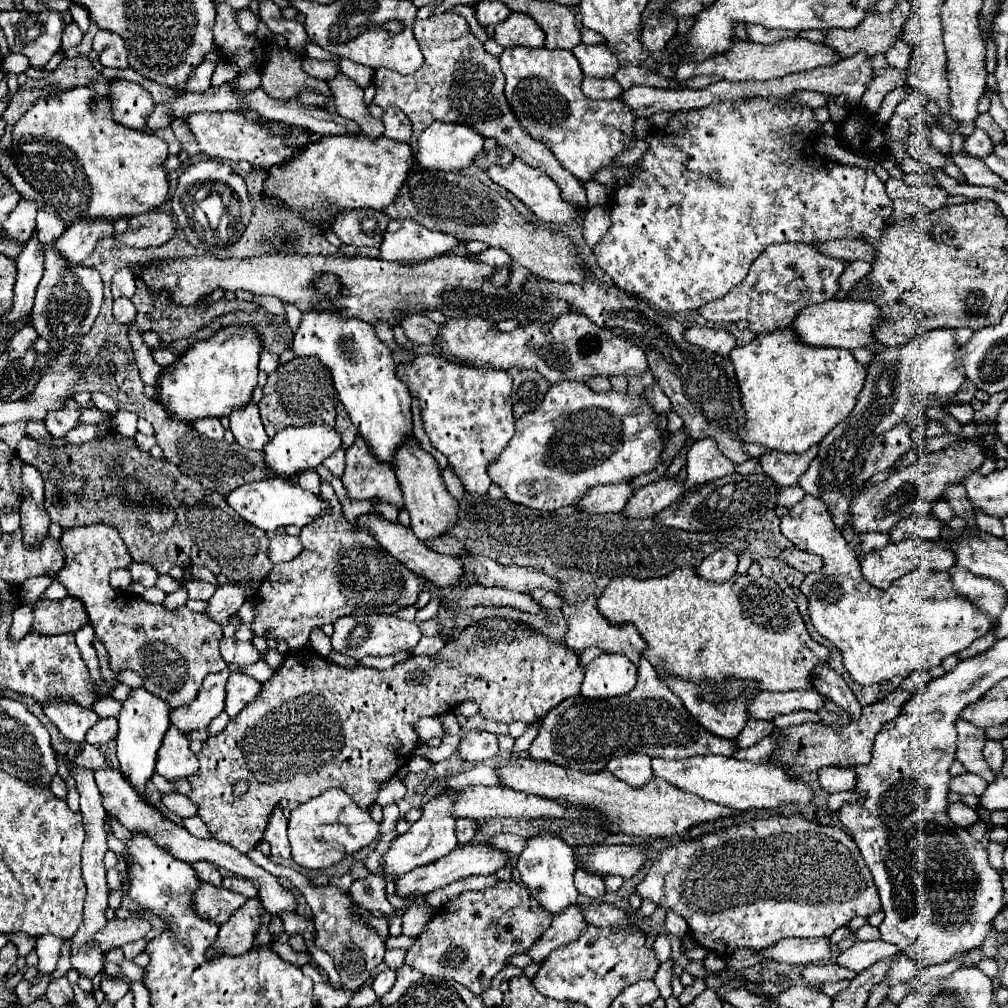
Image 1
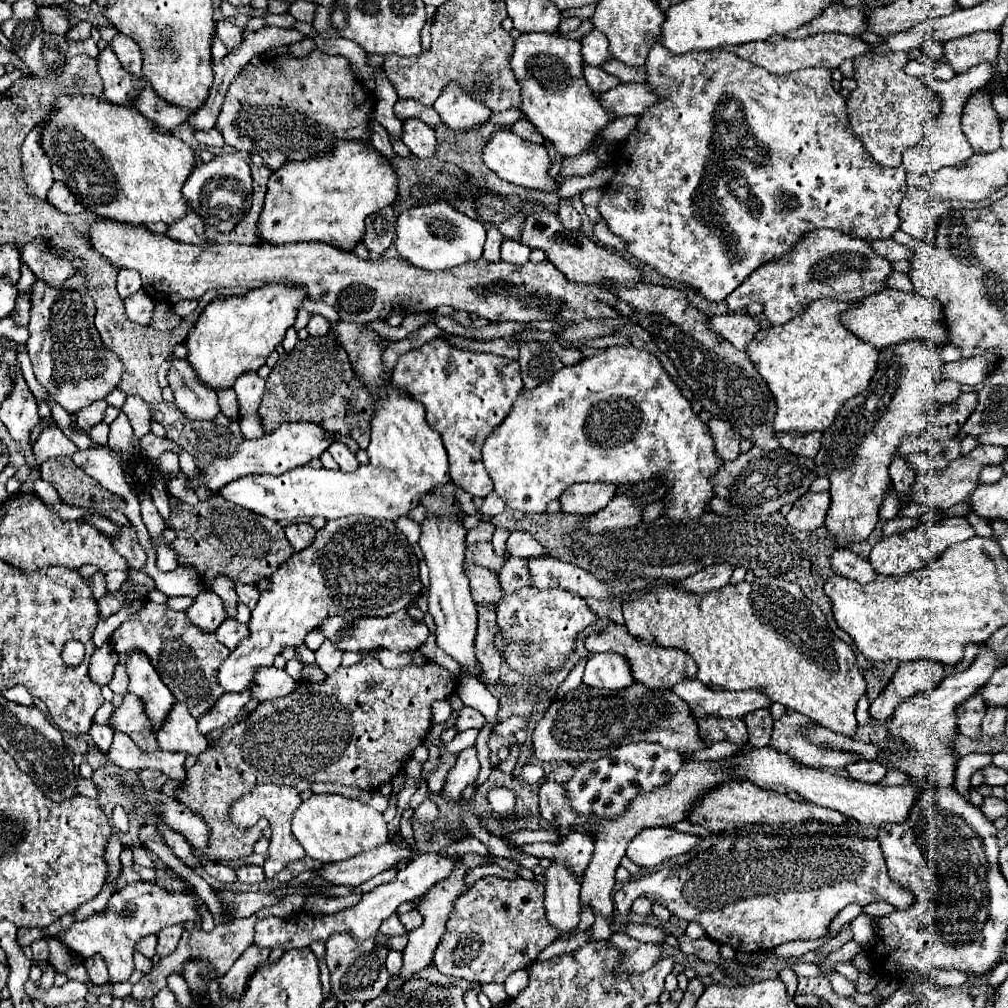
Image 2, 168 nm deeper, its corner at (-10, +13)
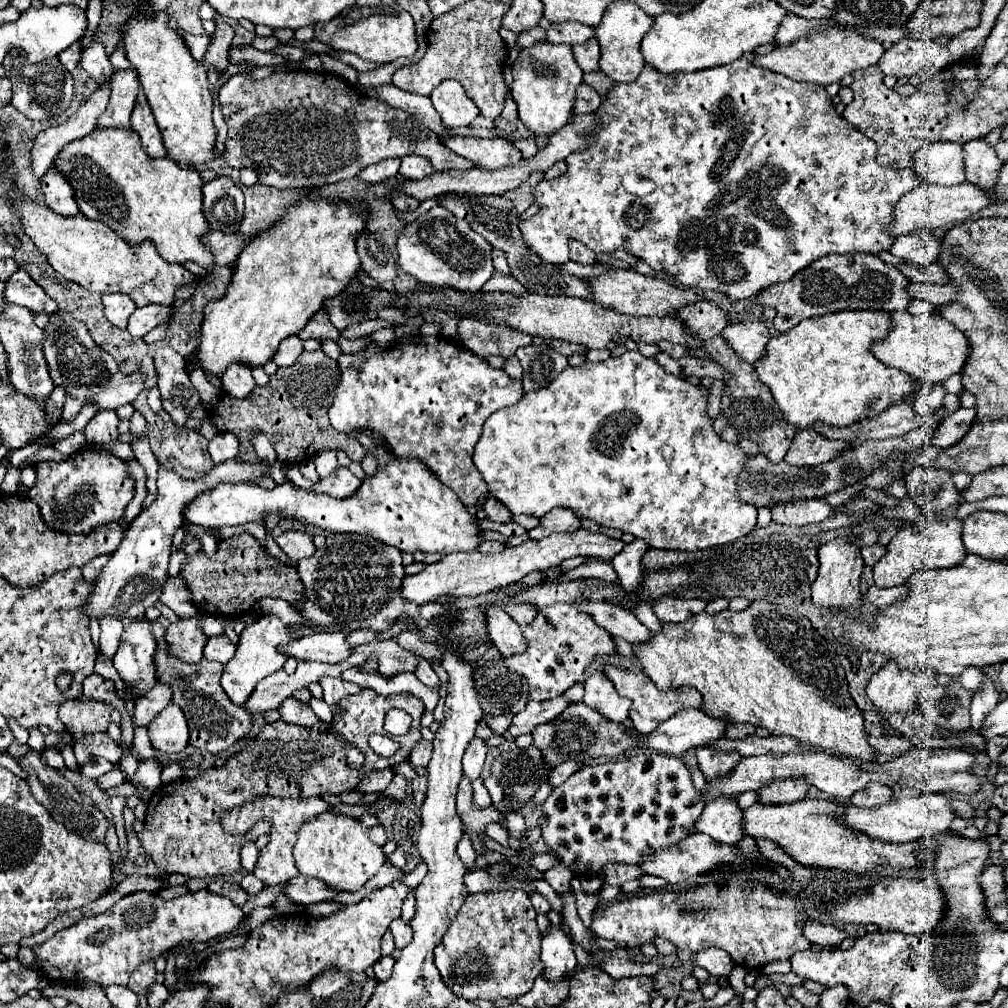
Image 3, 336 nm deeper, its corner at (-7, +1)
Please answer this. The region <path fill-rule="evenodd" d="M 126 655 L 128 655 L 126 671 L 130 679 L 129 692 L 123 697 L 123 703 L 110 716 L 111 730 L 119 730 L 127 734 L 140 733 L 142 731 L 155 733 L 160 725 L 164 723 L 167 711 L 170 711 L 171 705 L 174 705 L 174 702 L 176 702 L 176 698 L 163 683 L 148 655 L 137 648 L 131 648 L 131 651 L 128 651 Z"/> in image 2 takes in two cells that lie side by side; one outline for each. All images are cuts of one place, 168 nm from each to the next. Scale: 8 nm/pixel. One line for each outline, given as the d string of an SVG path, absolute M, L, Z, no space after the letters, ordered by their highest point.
M131 648L126 655L126 671L130 679L128 691L142 699L150 718L151 731L155 733L164 723L176 698L163 683L148 655L137 648Z
M128 694L123 697L123 703L111 714L111 730L119 730L129 733L151 731L149 715L146 714L146 706L140 697Z

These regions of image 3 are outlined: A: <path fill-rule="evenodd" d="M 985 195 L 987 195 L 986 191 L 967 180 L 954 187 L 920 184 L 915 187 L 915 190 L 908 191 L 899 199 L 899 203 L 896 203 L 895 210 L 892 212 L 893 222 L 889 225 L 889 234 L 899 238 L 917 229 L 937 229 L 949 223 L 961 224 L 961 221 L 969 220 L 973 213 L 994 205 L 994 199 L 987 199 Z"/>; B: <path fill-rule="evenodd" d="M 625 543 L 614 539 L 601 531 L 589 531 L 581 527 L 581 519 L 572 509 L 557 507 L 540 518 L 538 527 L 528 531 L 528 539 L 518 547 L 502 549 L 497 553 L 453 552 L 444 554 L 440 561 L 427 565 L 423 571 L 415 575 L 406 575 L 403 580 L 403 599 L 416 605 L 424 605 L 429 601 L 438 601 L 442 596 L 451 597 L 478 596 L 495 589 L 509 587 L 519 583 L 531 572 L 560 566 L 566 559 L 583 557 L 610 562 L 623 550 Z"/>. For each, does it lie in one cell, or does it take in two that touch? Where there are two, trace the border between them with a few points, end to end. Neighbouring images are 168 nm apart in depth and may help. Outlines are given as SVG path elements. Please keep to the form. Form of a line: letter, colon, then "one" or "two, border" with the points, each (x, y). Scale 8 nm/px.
A: one
B: two, border (581, 527), (571, 532), (552, 533), (542, 538), (528, 538)

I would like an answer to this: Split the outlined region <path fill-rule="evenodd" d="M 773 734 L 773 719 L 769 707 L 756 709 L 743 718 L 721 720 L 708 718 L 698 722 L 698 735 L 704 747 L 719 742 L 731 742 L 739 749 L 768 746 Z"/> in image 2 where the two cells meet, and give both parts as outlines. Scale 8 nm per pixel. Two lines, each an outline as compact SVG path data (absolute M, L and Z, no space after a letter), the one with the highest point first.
M769 707L747 713L743 717L743 723L746 724L750 747L768 746L773 734L773 719Z
M708 718L698 722L698 735L704 747L713 746L719 742L731 742L739 749L749 747L748 731L743 718L721 720Z

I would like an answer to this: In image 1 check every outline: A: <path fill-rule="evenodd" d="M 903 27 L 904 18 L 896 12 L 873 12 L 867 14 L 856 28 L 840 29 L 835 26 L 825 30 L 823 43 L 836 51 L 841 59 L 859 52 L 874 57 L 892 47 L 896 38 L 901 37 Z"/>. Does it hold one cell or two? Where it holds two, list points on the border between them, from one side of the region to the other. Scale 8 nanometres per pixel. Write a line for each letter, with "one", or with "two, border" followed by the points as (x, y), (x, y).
A: one

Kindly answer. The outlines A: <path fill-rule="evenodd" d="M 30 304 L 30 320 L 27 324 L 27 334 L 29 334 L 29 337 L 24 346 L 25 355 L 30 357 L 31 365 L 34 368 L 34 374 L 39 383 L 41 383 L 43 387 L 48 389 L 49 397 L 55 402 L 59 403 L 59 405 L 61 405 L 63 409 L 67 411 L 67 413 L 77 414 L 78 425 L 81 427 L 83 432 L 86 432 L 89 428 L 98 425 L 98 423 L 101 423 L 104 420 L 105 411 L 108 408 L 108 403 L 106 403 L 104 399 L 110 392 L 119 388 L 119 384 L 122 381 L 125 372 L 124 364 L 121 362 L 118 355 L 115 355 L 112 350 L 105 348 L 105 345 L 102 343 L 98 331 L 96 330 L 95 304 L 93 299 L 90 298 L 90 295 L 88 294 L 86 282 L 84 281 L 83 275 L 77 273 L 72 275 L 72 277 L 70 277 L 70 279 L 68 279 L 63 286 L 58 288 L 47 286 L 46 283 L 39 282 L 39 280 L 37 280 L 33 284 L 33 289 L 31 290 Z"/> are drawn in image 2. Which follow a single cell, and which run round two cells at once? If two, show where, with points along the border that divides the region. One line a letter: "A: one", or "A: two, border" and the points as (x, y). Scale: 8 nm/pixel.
A: two, border (103, 400), (99, 399), (82, 407), (77, 413)

